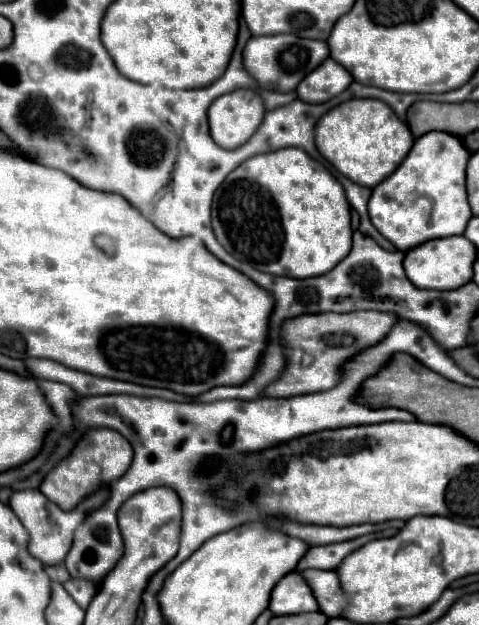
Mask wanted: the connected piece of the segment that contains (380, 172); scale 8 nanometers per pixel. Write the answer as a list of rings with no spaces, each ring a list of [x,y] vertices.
[[[351,99],[333,107],[315,129],[317,151],[347,179],[373,189],[389,177],[413,145],[407,125],[379,99]]]

